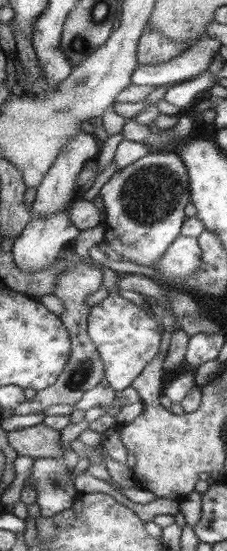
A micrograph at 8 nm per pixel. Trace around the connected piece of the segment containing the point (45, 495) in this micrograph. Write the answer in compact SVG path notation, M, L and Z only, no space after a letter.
M36 459L29 482L35 486L41 516L47 519L71 509L80 492L74 488L74 472L62 460Z

